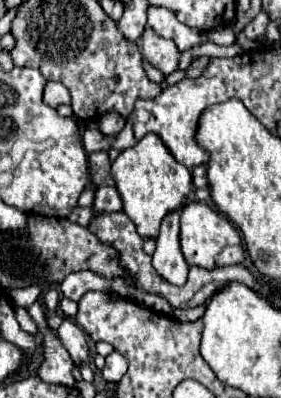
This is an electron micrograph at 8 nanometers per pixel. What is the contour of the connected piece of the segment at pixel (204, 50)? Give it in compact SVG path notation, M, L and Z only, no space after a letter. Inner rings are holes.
M206 42L200 44L188 52L182 52L182 60L180 60L180 68L188 68L188 64L192 62L192 58L196 56L210 56L210 58L224 58L224 56L238 56L242 50L242 46L238 42L234 42L232 46L218 46L214 42Z

